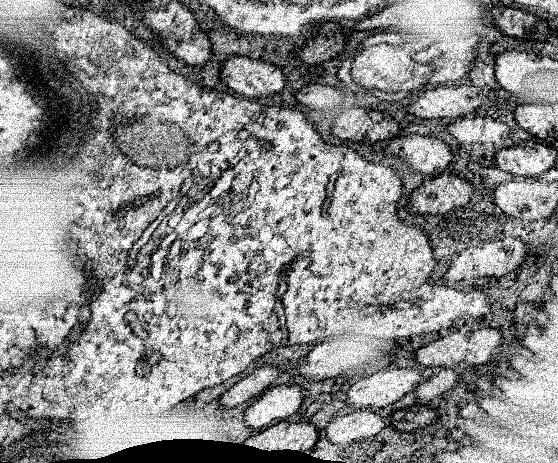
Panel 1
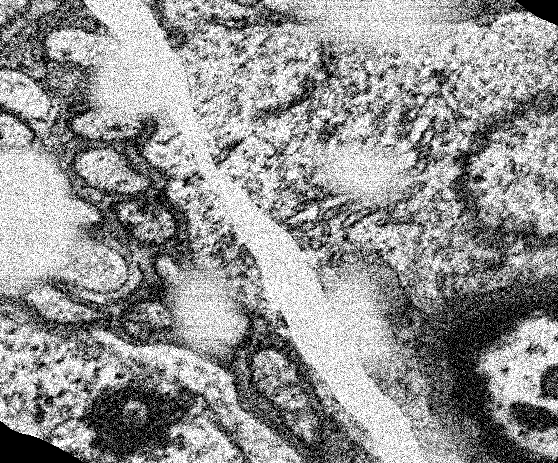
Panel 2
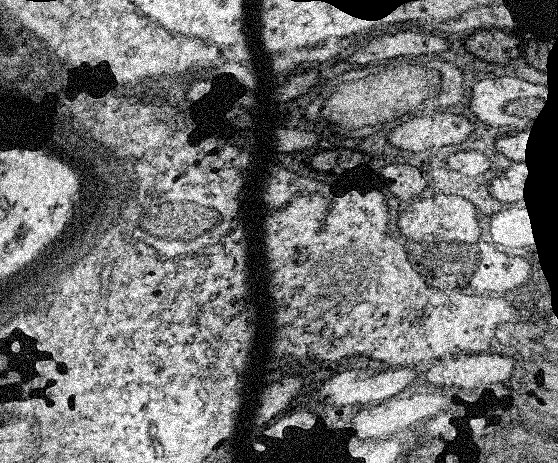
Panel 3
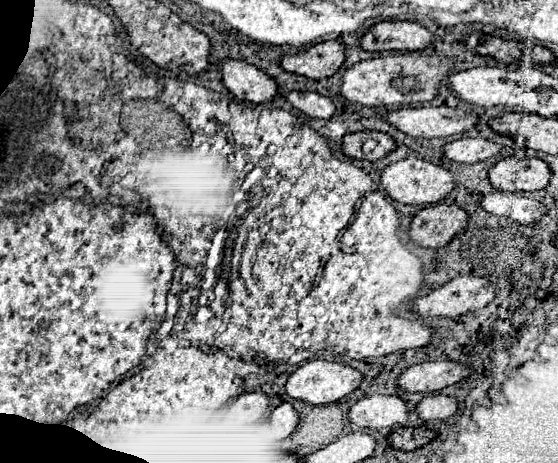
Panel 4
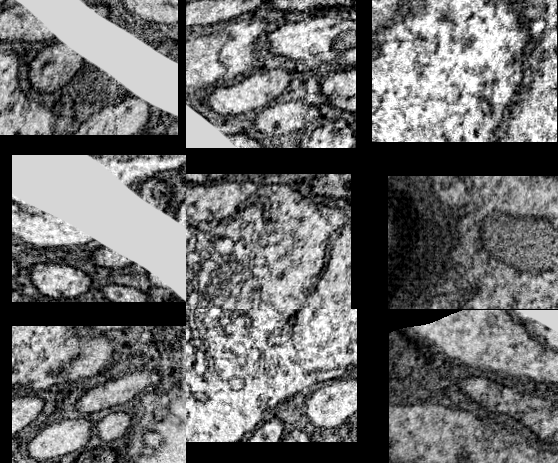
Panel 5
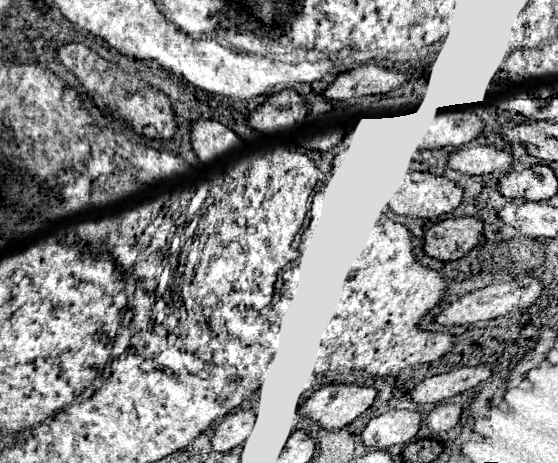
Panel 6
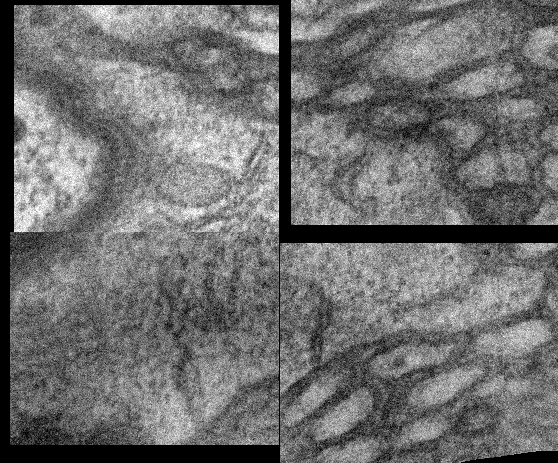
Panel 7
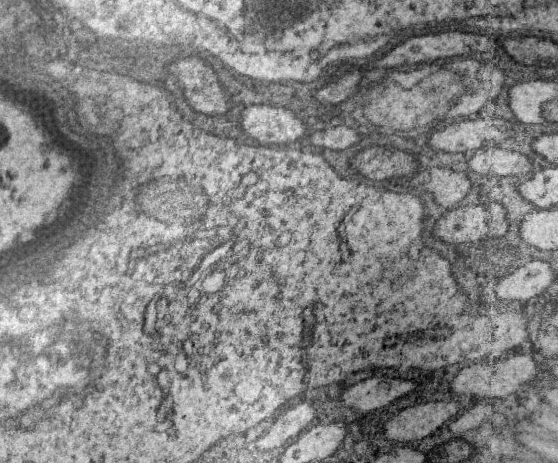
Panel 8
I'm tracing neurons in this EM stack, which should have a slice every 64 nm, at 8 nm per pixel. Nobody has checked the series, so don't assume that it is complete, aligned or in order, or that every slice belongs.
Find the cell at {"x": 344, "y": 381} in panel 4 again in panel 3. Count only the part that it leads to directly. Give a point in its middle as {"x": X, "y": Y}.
{"x": 356, "y": 386}

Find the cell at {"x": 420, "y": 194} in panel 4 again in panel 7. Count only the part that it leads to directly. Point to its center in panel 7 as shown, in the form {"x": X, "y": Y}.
{"x": 464, "y": 133}

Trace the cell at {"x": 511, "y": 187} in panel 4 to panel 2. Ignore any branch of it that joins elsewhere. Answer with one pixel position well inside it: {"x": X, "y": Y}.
{"x": 3, "y": 129}

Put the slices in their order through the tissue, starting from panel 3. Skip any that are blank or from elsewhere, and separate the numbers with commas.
3, 7, 8, 1, 2, 5, 6, 4

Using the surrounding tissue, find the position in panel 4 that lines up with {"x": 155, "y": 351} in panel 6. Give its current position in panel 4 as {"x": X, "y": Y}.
{"x": 192, "y": 331}

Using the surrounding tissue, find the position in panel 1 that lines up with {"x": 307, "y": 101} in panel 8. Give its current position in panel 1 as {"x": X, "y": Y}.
{"x": 301, "y": 57}

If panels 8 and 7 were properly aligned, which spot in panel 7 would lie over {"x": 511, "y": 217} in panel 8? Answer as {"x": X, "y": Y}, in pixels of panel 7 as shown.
{"x": 521, "y": 163}

